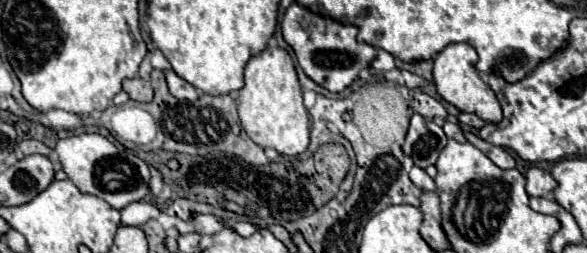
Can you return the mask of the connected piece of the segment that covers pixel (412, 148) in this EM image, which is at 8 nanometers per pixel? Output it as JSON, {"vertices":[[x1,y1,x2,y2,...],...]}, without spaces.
{"vertices":[[414,114,410,120,402,152,410,156,418,168,426,168,430,164,436,164,446,142,448,138,438,124,422,118,420,114]]}

